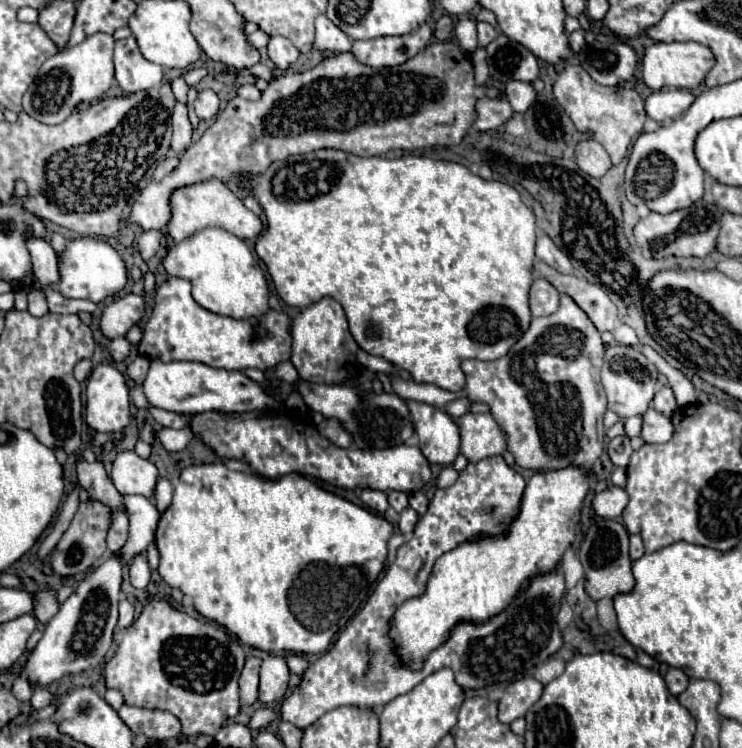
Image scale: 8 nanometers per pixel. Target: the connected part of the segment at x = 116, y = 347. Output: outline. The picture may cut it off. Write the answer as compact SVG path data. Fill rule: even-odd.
M114 338L110 342L110 356L114 362L122 362L130 356L130 344L126 338Z

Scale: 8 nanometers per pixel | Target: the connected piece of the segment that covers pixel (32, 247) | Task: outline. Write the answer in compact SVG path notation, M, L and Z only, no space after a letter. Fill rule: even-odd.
M28 238L28 250L32 256L32 266L34 266L34 276L42 286L54 286L60 282L60 272L56 266L56 252L52 246L40 238Z

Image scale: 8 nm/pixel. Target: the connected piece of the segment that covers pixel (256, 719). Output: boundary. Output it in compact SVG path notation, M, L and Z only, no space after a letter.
M260 708L254 712L252 720L250 720L250 728L256 730L256 728L266 728L272 720L276 718L276 712L272 708Z

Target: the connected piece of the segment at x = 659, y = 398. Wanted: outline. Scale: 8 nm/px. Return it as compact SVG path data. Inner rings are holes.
M662 386L662 388L654 394L652 406L654 406L660 414L664 414L666 418L670 418L670 416L674 414L674 410L678 408L676 398L674 398L674 394L672 394L672 388L670 388L670 386Z

